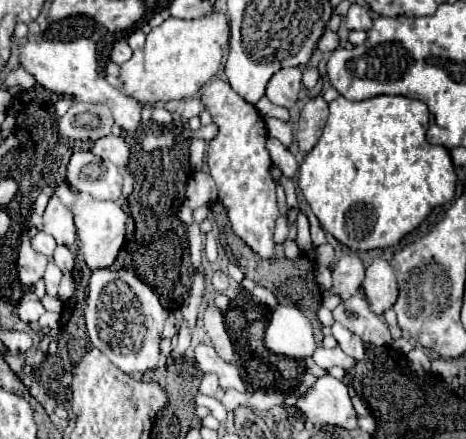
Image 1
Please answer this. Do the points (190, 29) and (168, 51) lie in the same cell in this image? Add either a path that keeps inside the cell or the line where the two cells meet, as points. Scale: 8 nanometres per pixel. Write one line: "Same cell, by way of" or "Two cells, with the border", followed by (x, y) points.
Same cell, by way of (180, 41)

